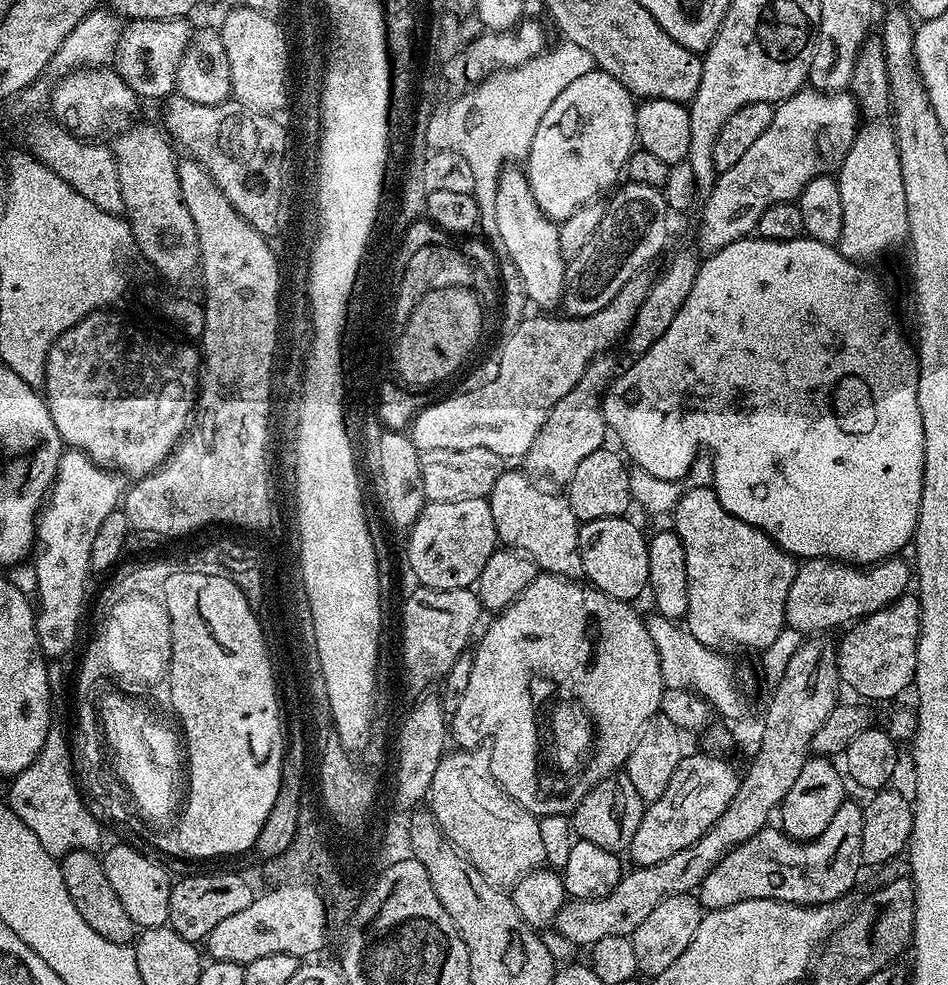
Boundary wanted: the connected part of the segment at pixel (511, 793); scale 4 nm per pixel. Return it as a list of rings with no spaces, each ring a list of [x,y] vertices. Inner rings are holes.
[[[538,574],[534,578],[534,582],[530,582],[530,586],[526,586],[526,590],[522,592],[516,601],[493,619],[496,621],[485,630],[484,637],[481,638],[476,652],[471,653],[473,670],[470,673],[470,683],[467,685],[462,702],[459,703],[458,712],[450,716],[451,731],[455,733],[458,730],[466,730],[471,724],[477,724],[478,727],[485,728],[487,732],[495,734],[496,744],[490,749],[490,770],[494,774],[494,778],[500,783],[502,790],[510,799],[515,800],[517,804],[521,804],[527,812],[533,812],[537,818],[568,814],[568,804],[564,804],[564,800],[555,800],[553,804],[532,804],[532,800],[536,800],[536,772],[532,772],[532,752],[536,752],[536,731],[532,728],[532,700],[528,700],[528,688],[530,686],[541,682],[551,682],[558,686],[572,688],[572,692],[576,692],[576,696],[580,696],[580,700],[584,700],[584,704],[588,704],[588,708],[592,708],[592,713],[598,717],[600,723],[600,748],[596,748],[596,757],[590,761],[588,776],[584,779],[584,784],[589,784],[591,787],[594,787],[598,782],[602,782],[607,776],[617,775],[627,765],[630,750],[634,750],[634,746],[640,737],[640,731],[646,726],[646,722],[651,716],[657,715],[661,711],[666,689],[662,678],[662,666],[658,658],[658,650],[654,650],[654,638],[650,638],[650,634],[646,630],[644,616],[641,613],[636,613],[632,608],[635,607],[629,601],[610,598],[587,583],[577,582],[567,576]]]

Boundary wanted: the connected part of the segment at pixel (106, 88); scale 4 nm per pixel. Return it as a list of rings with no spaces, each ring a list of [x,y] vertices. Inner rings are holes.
[[[108,68],[77,70],[61,75],[52,88],[52,112],[55,123],[62,125],[81,138],[96,138],[108,124],[108,116],[132,112],[138,103],[134,90],[119,74]]]

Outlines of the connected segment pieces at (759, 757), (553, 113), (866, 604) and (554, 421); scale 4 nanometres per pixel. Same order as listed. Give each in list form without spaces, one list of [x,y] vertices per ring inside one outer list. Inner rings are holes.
[[[808,638],[801,643],[794,658],[790,658],[790,662],[786,662],[786,670],[779,680],[775,681],[773,688],[776,689],[773,690],[772,697],[768,700],[768,709],[764,712],[764,729],[760,732],[760,745],[756,748],[756,757],[753,758],[752,765],[748,769],[743,769],[738,790],[734,794],[730,806],[722,814],[722,818],[718,818],[718,822],[714,822],[714,826],[710,826],[710,830],[706,830],[706,834],[702,834],[702,838],[698,842],[686,846],[686,850],[678,850],[678,854],[666,858],[666,862],[658,862],[654,866],[645,868],[636,866],[631,869],[633,872],[625,871],[621,875],[618,886],[614,886],[614,890],[610,890],[610,894],[606,894],[606,898],[569,899],[556,916],[555,931],[560,931],[570,943],[585,944],[585,946],[602,942],[602,938],[614,938],[615,936],[630,938],[634,934],[634,930],[638,930],[638,926],[642,926],[642,921],[654,911],[654,906],[658,906],[658,902],[662,902],[674,894],[695,893],[706,878],[706,874],[710,874],[710,870],[714,870],[714,866],[727,852],[734,850],[742,842],[746,842],[751,836],[761,832],[771,821],[768,819],[771,816],[773,819],[774,813],[786,798],[786,794],[790,794],[790,786],[794,786],[802,766],[810,759],[812,739],[818,726],[822,726],[822,722],[826,722],[826,714],[830,714],[830,710],[834,710],[841,699],[842,681],[836,661],[836,650],[837,645],[833,641],[831,644],[828,638]]]
[[[593,70],[582,74],[575,82],[570,82],[562,94],[554,100],[550,110],[534,134],[534,142],[526,157],[526,175],[532,186],[532,192],[540,208],[551,220],[563,222],[575,214],[579,208],[593,203],[609,188],[617,187],[616,179],[627,169],[628,159],[637,147],[636,110],[638,104],[628,87],[618,82],[608,72]]]
[[[826,556],[805,559],[797,567],[794,582],[790,582],[790,594],[786,594],[785,625],[801,634],[828,634],[839,624],[848,626],[882,610],[909,591],[914,572],[909,561],[907,564],[900,559],[904,558],[889,558],[871,566],[857,566]]]
[[[604,354],[593,360],[592,365],[574,386],[574,390],[570,390],[566,398],[557,402],[554,410],[550,410],[542,430],[538,430],[538,438],[534,438],[534,446],[530,446],[526,457],[527,471],[533,477],[553,476],[560,486],[567,485],[574,470],[578,470],[578,462],[594,454],[594,450],[605,447],[604,435],[609,435],[610,429],[604,423],[602,397],[618,372],[618,367],[616,368],[610,357],[611,355]]]

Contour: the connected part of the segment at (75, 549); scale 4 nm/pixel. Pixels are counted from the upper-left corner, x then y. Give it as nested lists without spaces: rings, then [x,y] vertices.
[[[65,451],[60,458],[52,487],[48,489],[36,521],[34,567],[36,569],[35,599],[38,601],[36,633],[40,651],[48,658],[64,658],[76,644],[80,615],[84,612],[84,591],[88,588],[90,542],[102,526],[106,514],[117,511],[122,500],[121,477],[106,472],[86,454]]]

